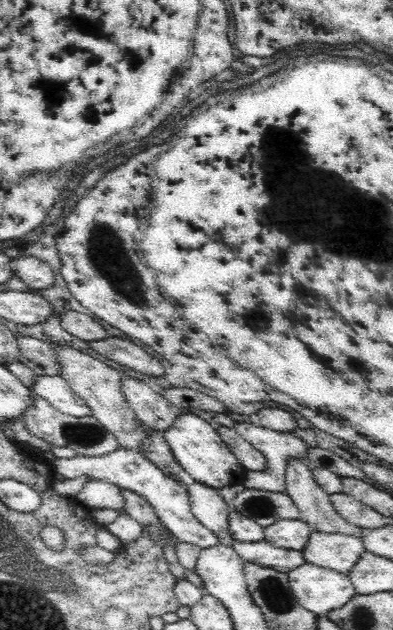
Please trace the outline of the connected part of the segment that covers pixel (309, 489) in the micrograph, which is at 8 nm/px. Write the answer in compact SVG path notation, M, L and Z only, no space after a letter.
M289 459L289 466L286 472L286 489L287 493L296 504L300 512L300 519L309 525L312 532L323 532L325 534L347 534L362 538L366 532L365 529L358 528L349 524L332 506L330 495L328 495L315 482L310 465L306 460Z

